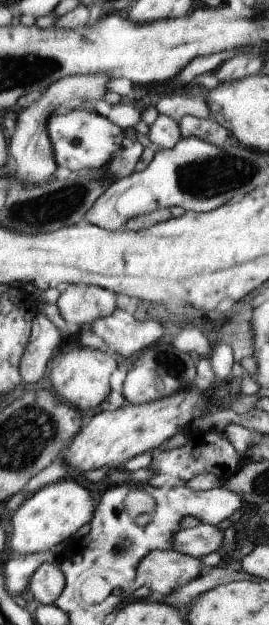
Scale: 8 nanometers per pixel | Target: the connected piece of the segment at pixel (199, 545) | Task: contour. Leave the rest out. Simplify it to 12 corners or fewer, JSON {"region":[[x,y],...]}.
{"region":[[199,523],[181,529],[173,550],[201,558],[217,552],[224,532]]}

